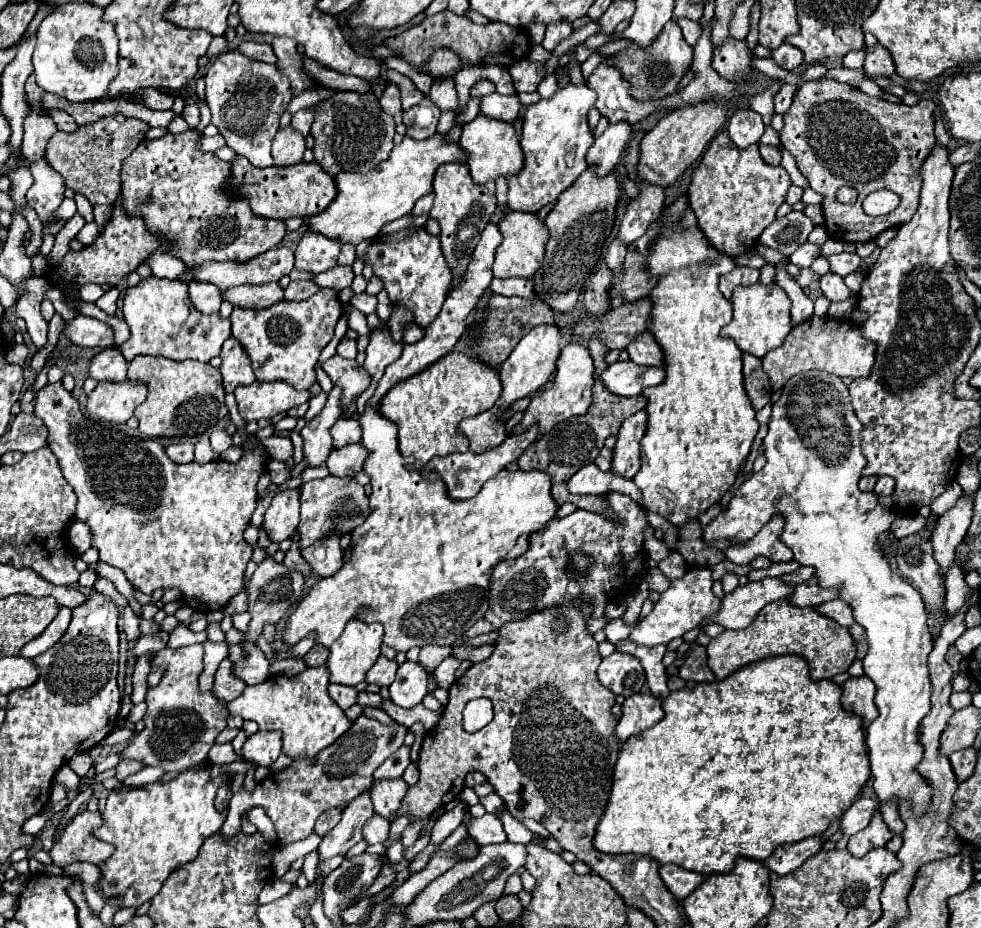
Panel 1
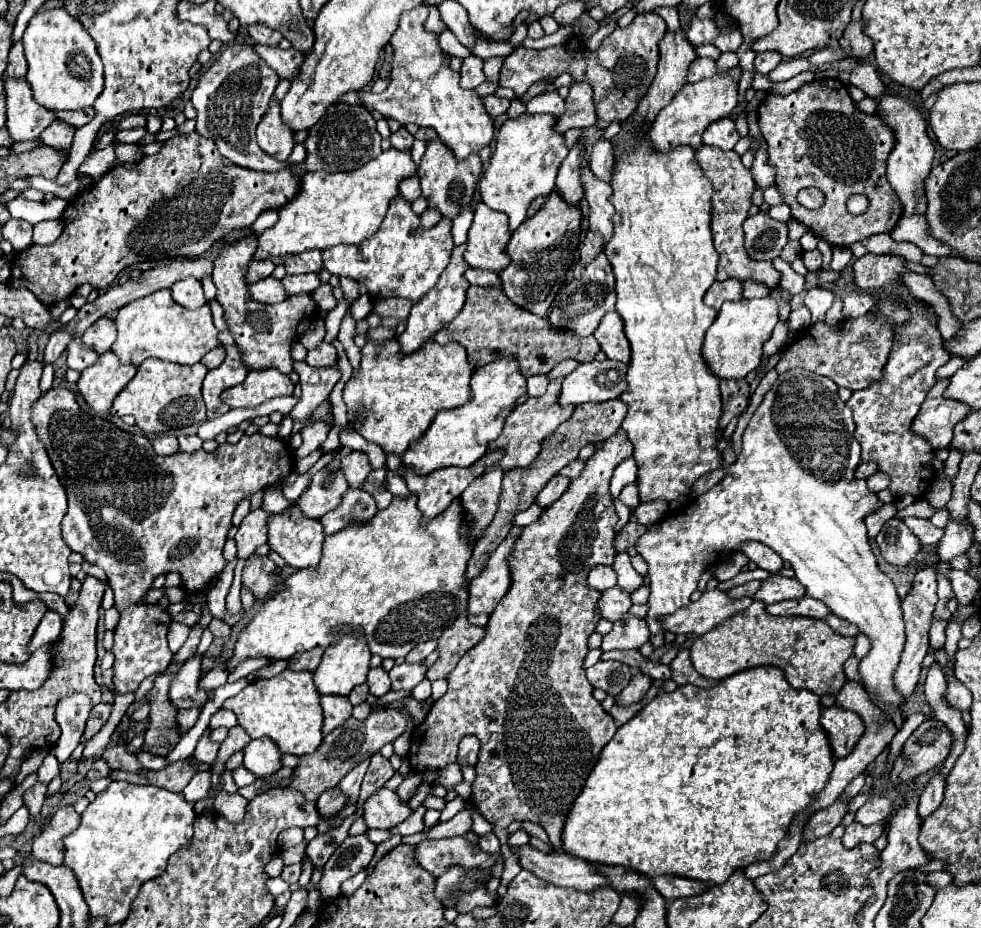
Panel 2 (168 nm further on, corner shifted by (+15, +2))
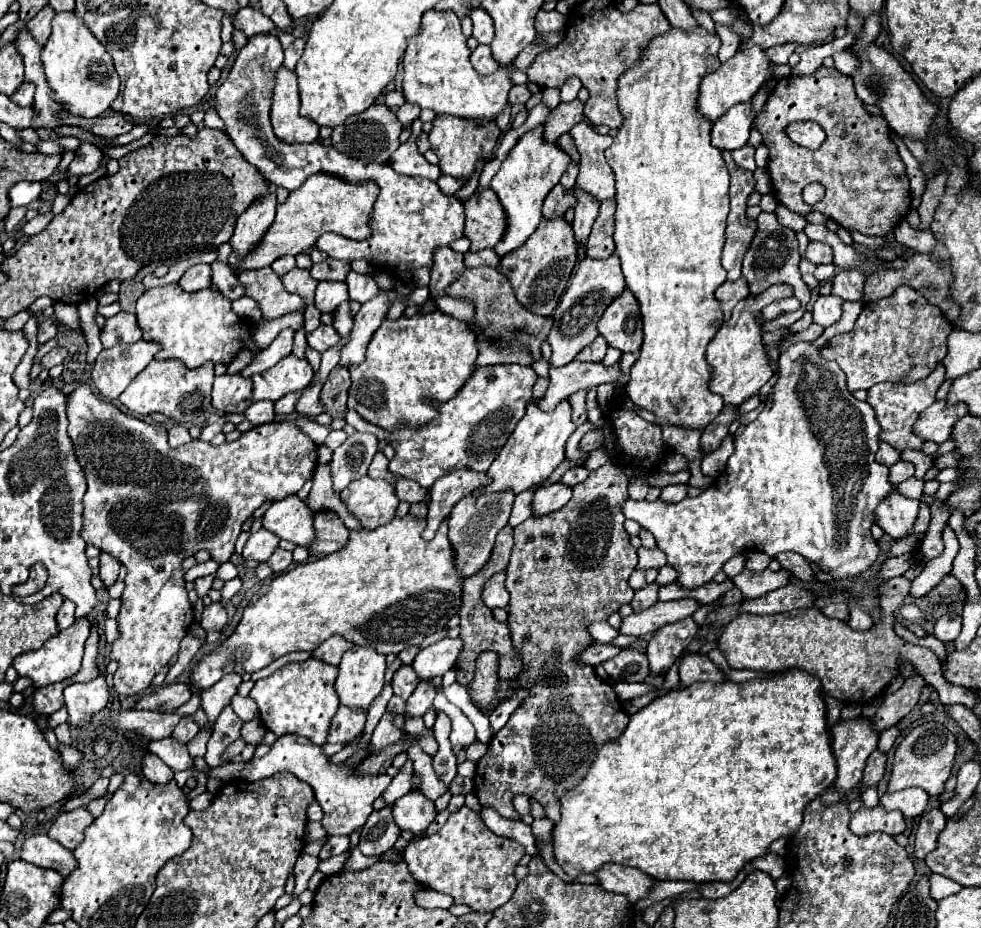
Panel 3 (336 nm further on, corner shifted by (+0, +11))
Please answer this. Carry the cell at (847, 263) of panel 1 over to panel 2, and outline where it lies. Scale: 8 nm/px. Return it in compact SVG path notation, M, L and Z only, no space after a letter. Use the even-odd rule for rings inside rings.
M813 249L813 251L807 251L803 253L803 263L809 271L819 271L821 269L821 263L823 263L823 255L819 249Z

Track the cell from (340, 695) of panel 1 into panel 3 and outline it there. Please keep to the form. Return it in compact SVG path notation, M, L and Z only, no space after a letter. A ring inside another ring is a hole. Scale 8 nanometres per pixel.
M338 708L336 716L332 718L328 742L332 744L352 742L364 730L364 722L366 722L366 712L348 712L348 708Z

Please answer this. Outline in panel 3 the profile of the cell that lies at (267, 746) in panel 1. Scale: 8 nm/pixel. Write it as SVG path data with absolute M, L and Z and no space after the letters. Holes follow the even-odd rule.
M286 734L286 736L280 736L272 744L272 750L266 756L252 758L250 762L246 762L240 774L248 782L256 782L260 778L268 778L268 776L272 776L276 772L284 772L284 770L296 774L300 780L304 780L312 786L316 800L324 812L322 826L326 828L326 832L330 836L350 836L352 832L362 830L366 818L374 810L372 808L374 800L386 790L386 786L392 780L386 774L382 774L382 776L358 776L358 772L356 772L358 766L360 766L360 762L356 762L356 764L332 764L330 756L326 756L322 752L322 746L312 744L304 736Z

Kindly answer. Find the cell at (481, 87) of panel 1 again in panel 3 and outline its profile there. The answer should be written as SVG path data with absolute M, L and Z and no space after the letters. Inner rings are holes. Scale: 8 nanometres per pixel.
M478 46L478 48L472 52L470 62L472 62L472 66L476 68L476 72L480 72L480 74L492 74L492 72L496 72L496 70L500 68L500 66L496 64L496 60L492 58L490 46Z

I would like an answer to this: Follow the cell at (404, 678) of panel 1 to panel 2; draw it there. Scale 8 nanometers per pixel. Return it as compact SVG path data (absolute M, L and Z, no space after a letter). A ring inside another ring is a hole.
M423 663L395 665L389 671L389 677L391 677L391 691L411 691L419 681L425 679L425 665Z

